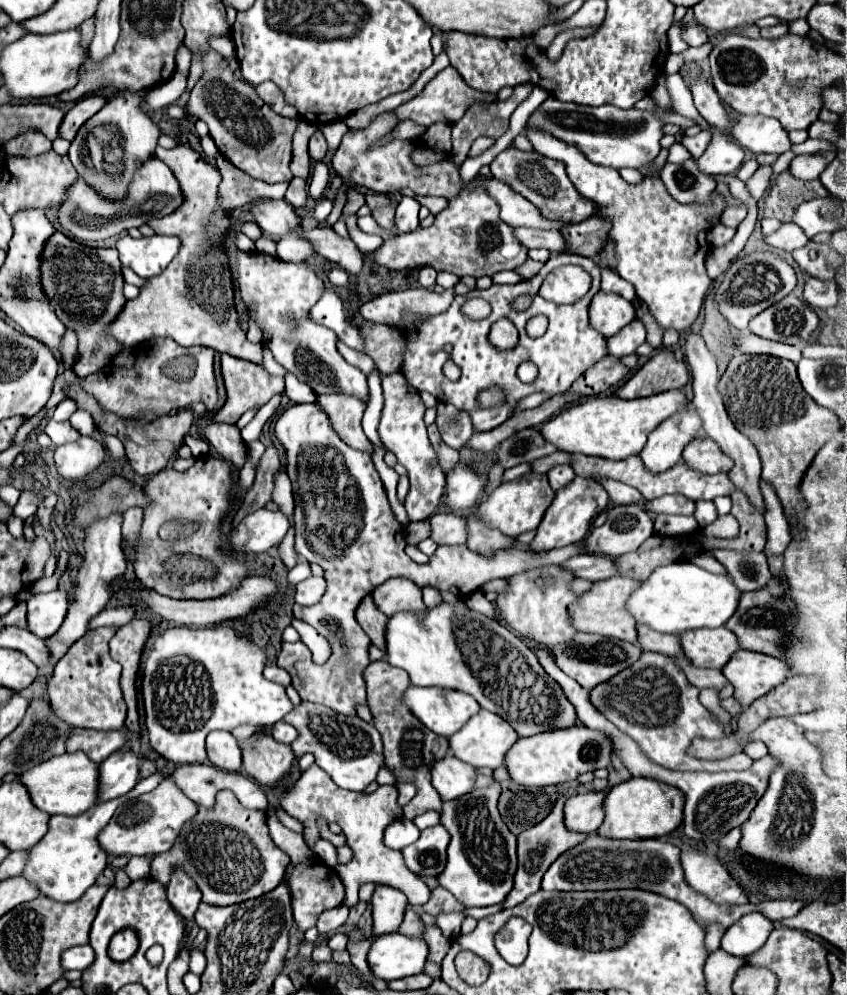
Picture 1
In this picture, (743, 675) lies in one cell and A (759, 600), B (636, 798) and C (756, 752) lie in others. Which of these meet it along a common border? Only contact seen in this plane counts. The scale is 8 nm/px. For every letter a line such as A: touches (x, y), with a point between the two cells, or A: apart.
A: touches (762, 652)
B: apart
C: apart

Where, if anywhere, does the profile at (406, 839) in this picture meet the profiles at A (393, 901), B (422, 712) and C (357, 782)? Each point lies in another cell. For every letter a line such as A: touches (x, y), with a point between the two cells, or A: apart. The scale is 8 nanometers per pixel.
A: apart
B: apart
C: apart

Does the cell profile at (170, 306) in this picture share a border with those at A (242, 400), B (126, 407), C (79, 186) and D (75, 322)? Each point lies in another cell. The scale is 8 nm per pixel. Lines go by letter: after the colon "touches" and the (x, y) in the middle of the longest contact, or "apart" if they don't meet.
A: touches (241, 358)
B: touches (176, 342)
C: touches (178, 184)
D: touches (117, 315)

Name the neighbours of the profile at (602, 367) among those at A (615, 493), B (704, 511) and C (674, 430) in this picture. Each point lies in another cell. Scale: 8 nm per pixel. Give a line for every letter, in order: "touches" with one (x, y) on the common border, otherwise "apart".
A: apart
B: apart
C: apart

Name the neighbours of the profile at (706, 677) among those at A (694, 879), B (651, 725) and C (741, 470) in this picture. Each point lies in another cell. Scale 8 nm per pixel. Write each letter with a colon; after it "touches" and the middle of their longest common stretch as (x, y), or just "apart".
A: apart
B: touches (686, 675)
C: apart

